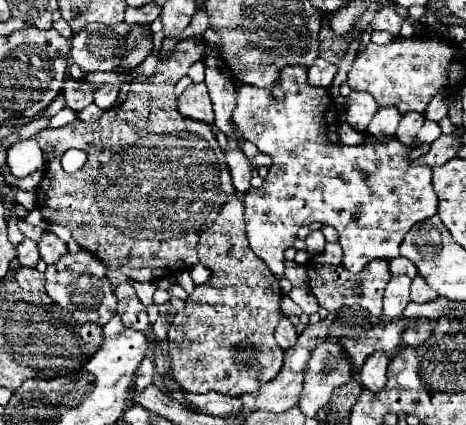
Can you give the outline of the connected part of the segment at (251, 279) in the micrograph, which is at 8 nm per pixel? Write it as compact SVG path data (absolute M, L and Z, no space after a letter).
M231 194L231 198L221 206L221 212L219 212L219 216L215 218L215 222L211 224L211 228L205 230L205 232L199 236L199 244L197 244L199 262L201 262L205 268L211 270L211 276L209 276L209 280L207 280L205 284L195 286L195 292L187 298L185 308L183 308L181 312L175 314L173 324L171 324L171 328L169 328L169 336L167 336L167 340L169 340L171 374L173 374L173 378L177 380L177 384L179 384L183 390L189 390L189 392L195 392L195 394L205 394L205 392L215 390L215 392L221 392L221 394L225 394L225 396L243 396L243 394L249 394L249 392L259 390L263 384L267 384L269 380L273 380L273 378L279 374L281 366L283 366L283 350L277 346L277 342L275 342L275 338L273 338L273 330L275 330L275 326L279 324L279 320L283 318L283 312L281 312L281 308L279 308L279 300L281 300L279 280L277 280L275 274L263 264L263 260L257 258L257 256L251 252L249 242L247 242L247 234L245 234L243 212L245 212L245 208L243 208L241 198L239 198L237 194Z

